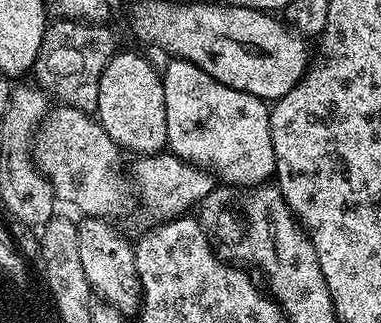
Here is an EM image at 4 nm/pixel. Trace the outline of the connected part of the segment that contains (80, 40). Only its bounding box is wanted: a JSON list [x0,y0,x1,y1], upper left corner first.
[32,18,116,113]

